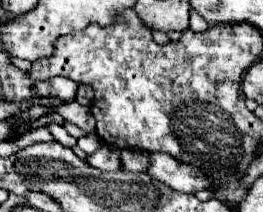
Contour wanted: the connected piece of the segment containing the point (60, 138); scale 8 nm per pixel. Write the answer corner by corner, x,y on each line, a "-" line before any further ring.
55,123
48,125
50,132
54,135
54,139
65,147
72,148
76,145
76,139
69,135
63,126

